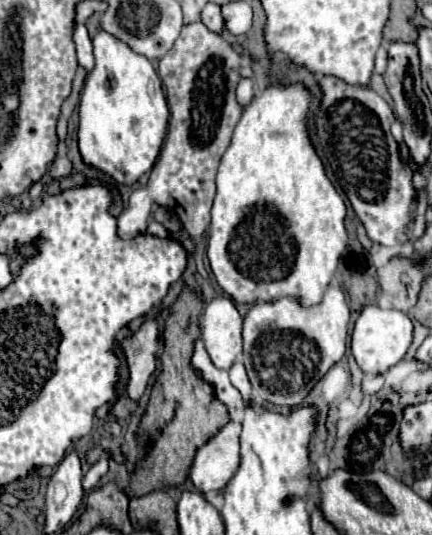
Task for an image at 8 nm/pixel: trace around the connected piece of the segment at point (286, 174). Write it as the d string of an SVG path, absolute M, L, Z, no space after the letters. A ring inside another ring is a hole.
M294 83L290 87L268 87L264 93L252 99L250 107L242 111L232 143L220 161L212 223L208 229L208 259L218 285L236 303L252 305L256 301L296 297L302 307L316 305L322 301L322 295L334 277L340 255L346 249L346 205L334 185L328 181L322 161L310 145L306 133L308 107L310 93L302 83Z

